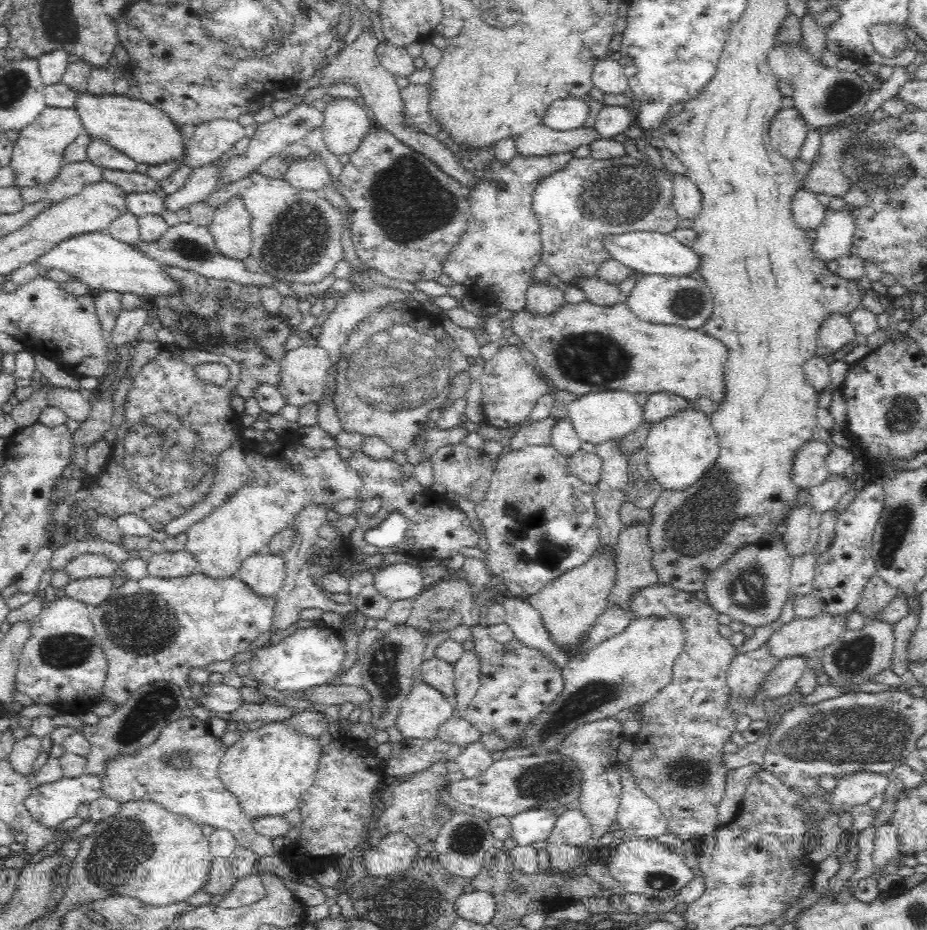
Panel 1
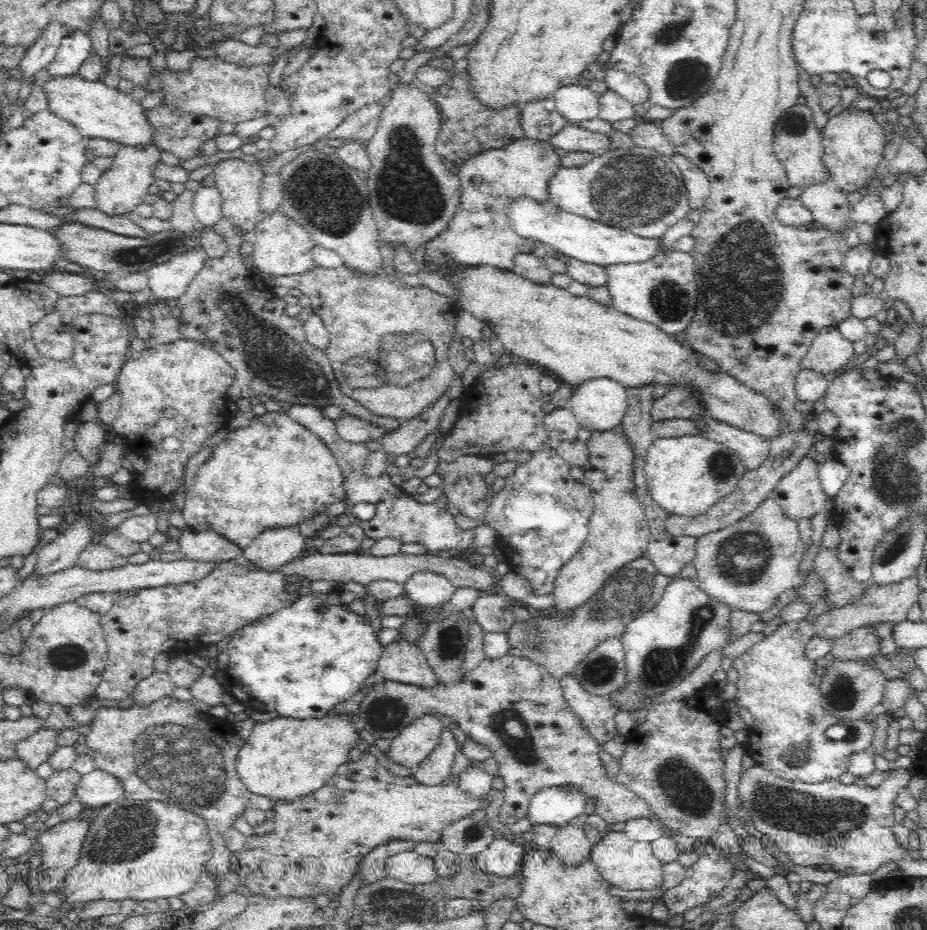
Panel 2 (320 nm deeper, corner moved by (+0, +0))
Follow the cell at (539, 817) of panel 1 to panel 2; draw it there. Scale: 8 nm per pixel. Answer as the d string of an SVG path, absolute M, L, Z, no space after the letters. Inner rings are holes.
M571 784L538 790L530 799L527 817L534 824L563 827L572 818L584 814L589 796Z

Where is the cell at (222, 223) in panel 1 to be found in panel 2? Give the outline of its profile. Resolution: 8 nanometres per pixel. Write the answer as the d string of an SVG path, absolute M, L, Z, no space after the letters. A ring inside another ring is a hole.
M241 159L221 160L214 166L215 187L222 197L221 211L224 218L238 224L243 232L254 230L260 221L260 187L263 171L259 165L248 164Z

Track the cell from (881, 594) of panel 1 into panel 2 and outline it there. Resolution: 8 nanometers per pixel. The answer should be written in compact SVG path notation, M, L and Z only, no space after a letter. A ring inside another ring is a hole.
M860 627L835 639L831 654L838 661L870 662L873 656L878 655L879 647L874 631Z

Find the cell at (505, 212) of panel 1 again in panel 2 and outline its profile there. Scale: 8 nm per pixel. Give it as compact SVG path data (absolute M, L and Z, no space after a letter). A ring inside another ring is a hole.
M525 136L515 140L512 144L501 149L490 149L478 156L469 159L457 174L460 181L460 204L456 209L452 220L448 222L446 229L442 229L438 236L424 244L425 262L427 266L434 268L436 264L448 268L472 268L472 266L493 265L502 270L512 271L514 257L518 253L531 254L535 240L522 238L514 228L510 226L508 219L508 204L520 196L529 196L536 202L545 202L549 198L548 183L560 169L559 157L554 153L553 146L549 141L529 139Z

